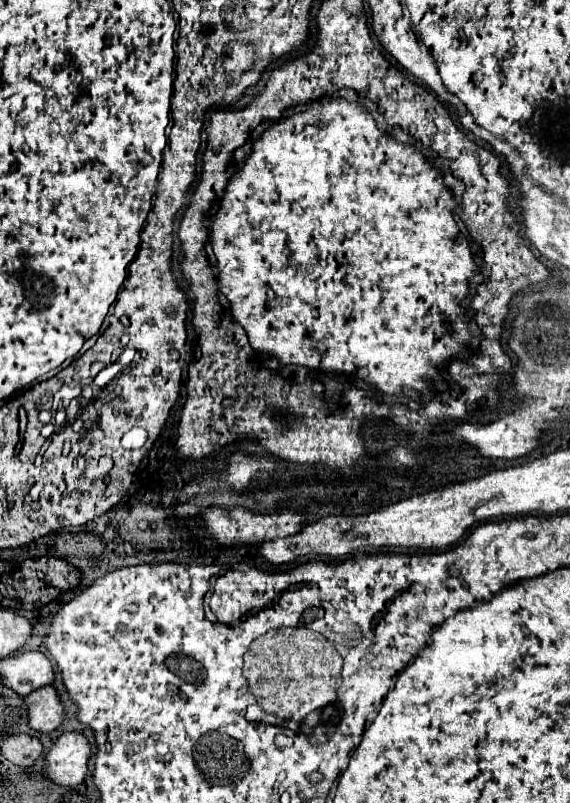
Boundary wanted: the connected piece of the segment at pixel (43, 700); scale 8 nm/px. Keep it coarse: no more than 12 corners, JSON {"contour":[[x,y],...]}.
{"contour":[[48,685],[24,697],[30,727],[56,731],[66,707]]}

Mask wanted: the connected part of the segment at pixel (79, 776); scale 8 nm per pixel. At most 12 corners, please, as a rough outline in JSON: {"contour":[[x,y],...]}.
{"contour":[[80,731],[62,733],[46,755],[46,775],[76,787],[92,747]]}

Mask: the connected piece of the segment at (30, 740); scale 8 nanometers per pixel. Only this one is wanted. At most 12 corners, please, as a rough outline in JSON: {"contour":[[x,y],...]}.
{"contour":[[10,735],[2,753],[20,767],[32,767],[44,751],[36,735]]}

